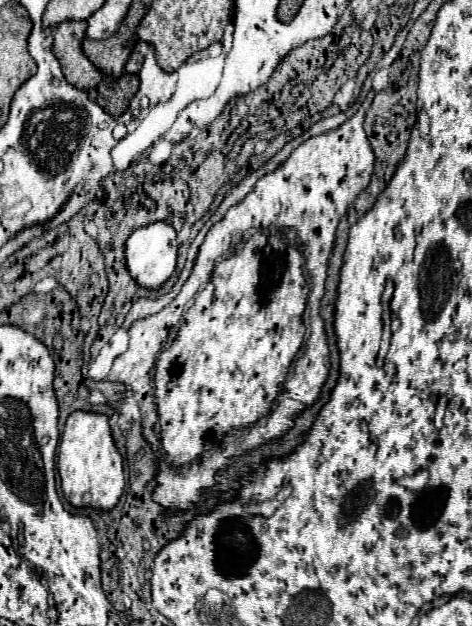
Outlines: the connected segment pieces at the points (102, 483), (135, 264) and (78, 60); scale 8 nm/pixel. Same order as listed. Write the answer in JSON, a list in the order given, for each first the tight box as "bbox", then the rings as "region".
[{"bbox":[58,411,126,511],"region":[[[76,411],[68,417],[58,447],[58,473],[62,493],[72,507],[92,507],[100,511],[110,511],[116,507],[126,481],[122,469],[122,455],[114,445],[106,415]]]},{"bbox":[126,221,176,289],"region":[[[156,221],[146,227],[138,227],[130,233],[126,239],[126,269],[132,275],[132,279],[148,289],[158,289],[172,273],[176,267],[176,231],[172,229],[170,223],[166,221]]]},{"bbox":[54,21,102,91],"region":[[[62,21],[54,29],[54,53],[62,63],[62,71],[68,83],[82,91],[94,89],[102,79],[102,73],[82,51],[86,27],[86,21]]]}]

